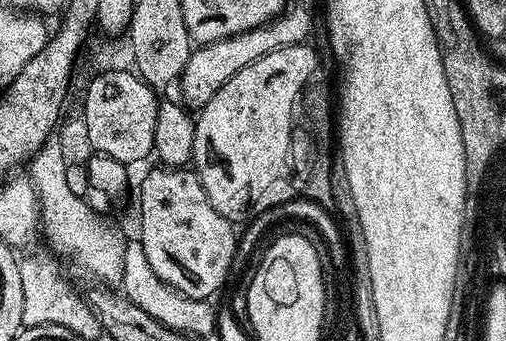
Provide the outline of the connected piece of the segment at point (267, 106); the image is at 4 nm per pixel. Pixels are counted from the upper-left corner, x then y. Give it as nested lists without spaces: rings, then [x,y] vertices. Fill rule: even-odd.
[[[309,44],[275,48],[275,52],[267,52],[267,56],[259,56],[259,60],[255,60],[255,64],[247,64],[247,68],[235,72],[235,76],[231,76],[231,80],[227,80],[227,84],[223,84],[223,88],[219,88],[219,92],[215,92],[215,96],[211,96],[211,100],[207,100],[207,104],[200,107],[194,124],[194,146],[191,166],[192,169],[196,170],[199,180],[203,184],[203,192],[207,192],[207,200],[211,200],[215,212],[219,212],[230,222],[241,224],[246,220],[256,219],[257,215],[263,213],[264,210],[270,210],[276,206],[281,206],[285,202],[293,201],[298,193],[299,186],[293,183],[293,113],[298,113],[305,85],[317,67],[319,67],[317,54],[309,47]]]

